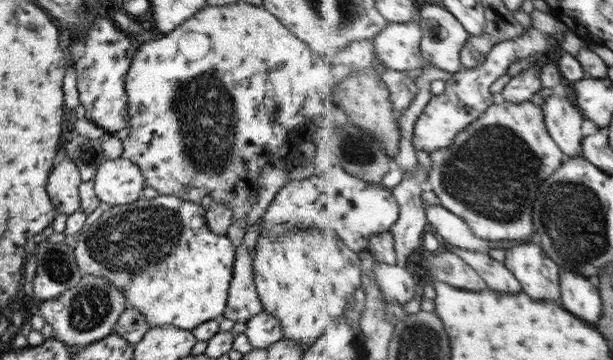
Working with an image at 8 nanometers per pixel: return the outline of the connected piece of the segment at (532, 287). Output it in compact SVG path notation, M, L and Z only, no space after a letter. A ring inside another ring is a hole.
M536 243L528 245L510 245L510 251L507 251L506 265L518 276L523 283L523 291L536 297L536 299L560 299L563 295L561 282L561 266L549 257L543 246Z

